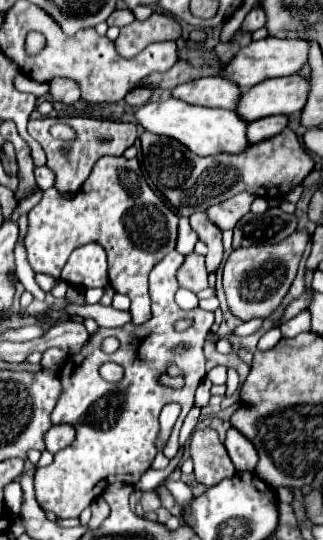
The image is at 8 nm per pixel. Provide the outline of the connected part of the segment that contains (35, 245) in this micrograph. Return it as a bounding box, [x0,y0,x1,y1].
[25,156,179,324]

